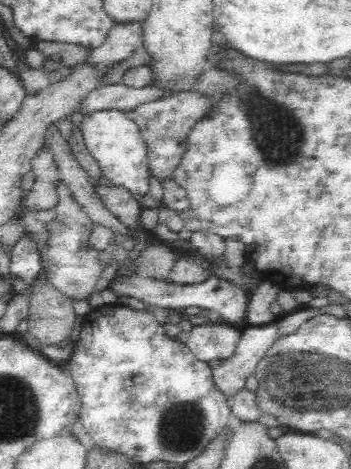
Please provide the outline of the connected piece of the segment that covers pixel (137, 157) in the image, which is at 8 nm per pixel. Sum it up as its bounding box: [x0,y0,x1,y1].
[79,109,151,199]

